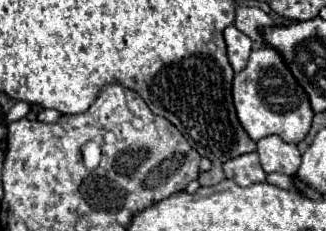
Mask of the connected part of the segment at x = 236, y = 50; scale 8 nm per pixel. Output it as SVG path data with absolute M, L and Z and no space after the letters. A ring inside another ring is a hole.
M235 25L227 27L225 29L225 43L227 43L227 55L229 55L229 63L233 67L235 73L239 73L245 65L247 65L247 59L249 59L249 53L253 49L253 41L241 33Z

